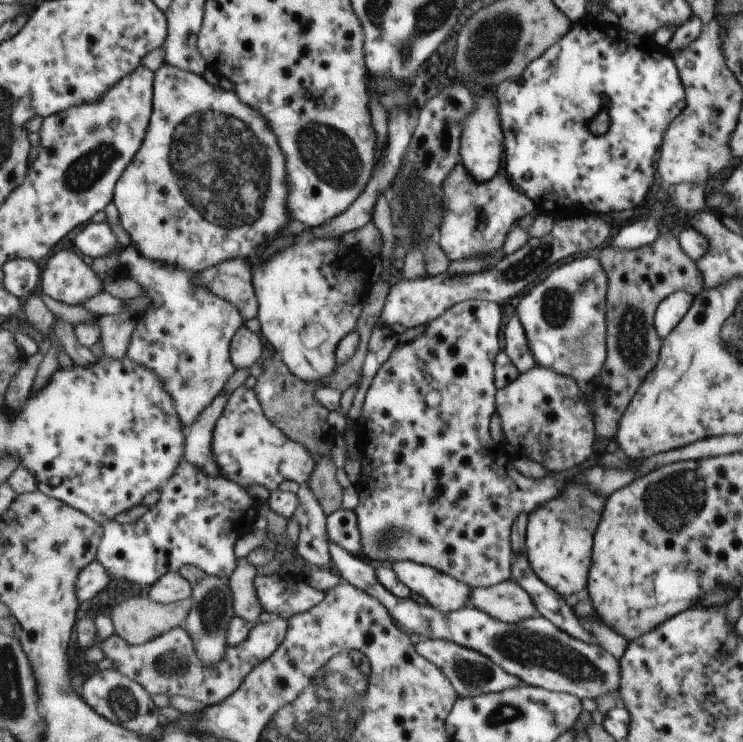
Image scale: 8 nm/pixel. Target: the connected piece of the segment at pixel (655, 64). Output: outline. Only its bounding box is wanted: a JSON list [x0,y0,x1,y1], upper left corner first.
[495,16,686,221]

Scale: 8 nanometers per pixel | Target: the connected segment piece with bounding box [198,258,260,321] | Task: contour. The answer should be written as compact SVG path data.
M237 258L209 268L199 274L198 280L216 296L235 304L246 321L259 316L260 300L249 259Z

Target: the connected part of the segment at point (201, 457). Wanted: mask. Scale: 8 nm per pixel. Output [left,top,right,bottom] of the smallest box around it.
[187,392,232,478]

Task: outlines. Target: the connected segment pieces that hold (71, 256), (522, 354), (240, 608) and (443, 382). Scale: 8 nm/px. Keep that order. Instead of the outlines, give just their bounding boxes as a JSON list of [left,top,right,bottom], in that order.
[[41,250,105,306],[504,315,537,373],[229,557,265,623],[354,300,565,588]]

